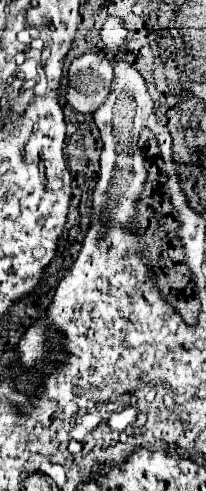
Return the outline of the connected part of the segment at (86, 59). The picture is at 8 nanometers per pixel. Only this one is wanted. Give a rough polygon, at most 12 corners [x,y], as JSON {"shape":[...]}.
{"shape":[[83,54],[69,66],[67,104],[93,114],[111,92],[113,64]]}

